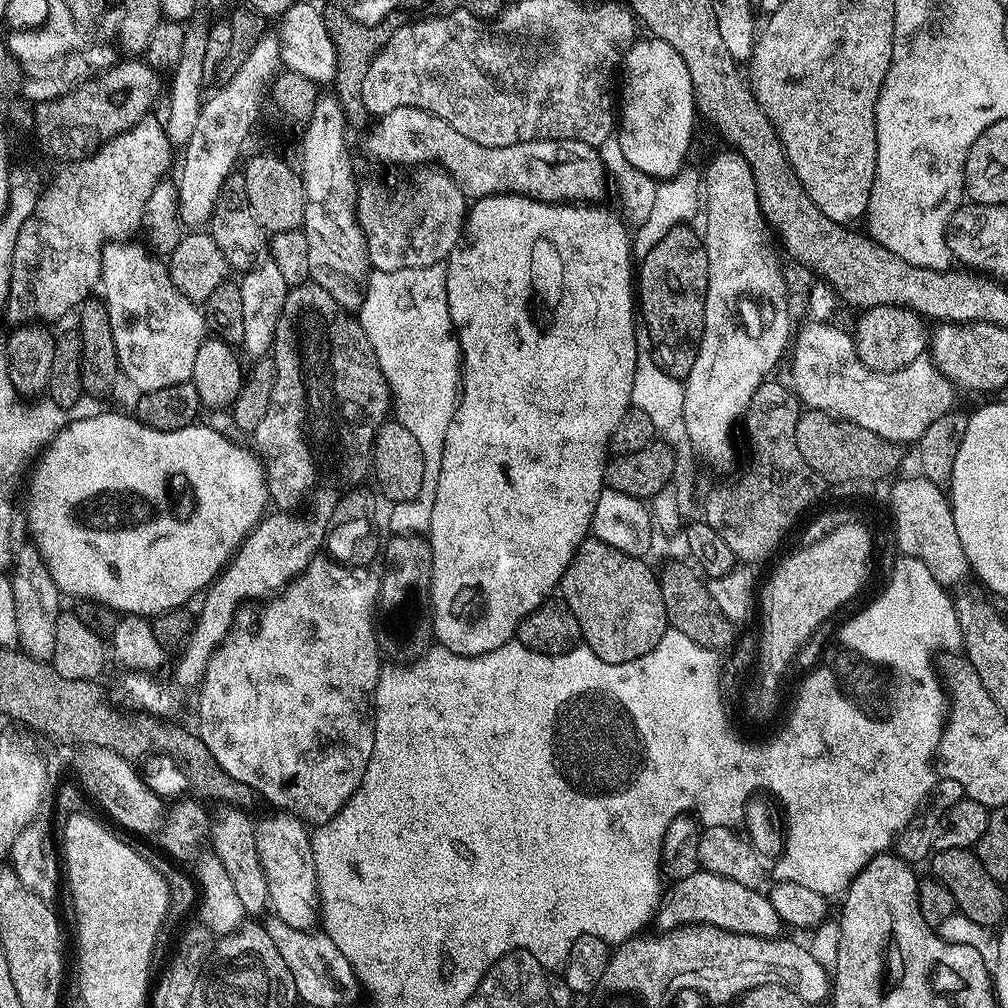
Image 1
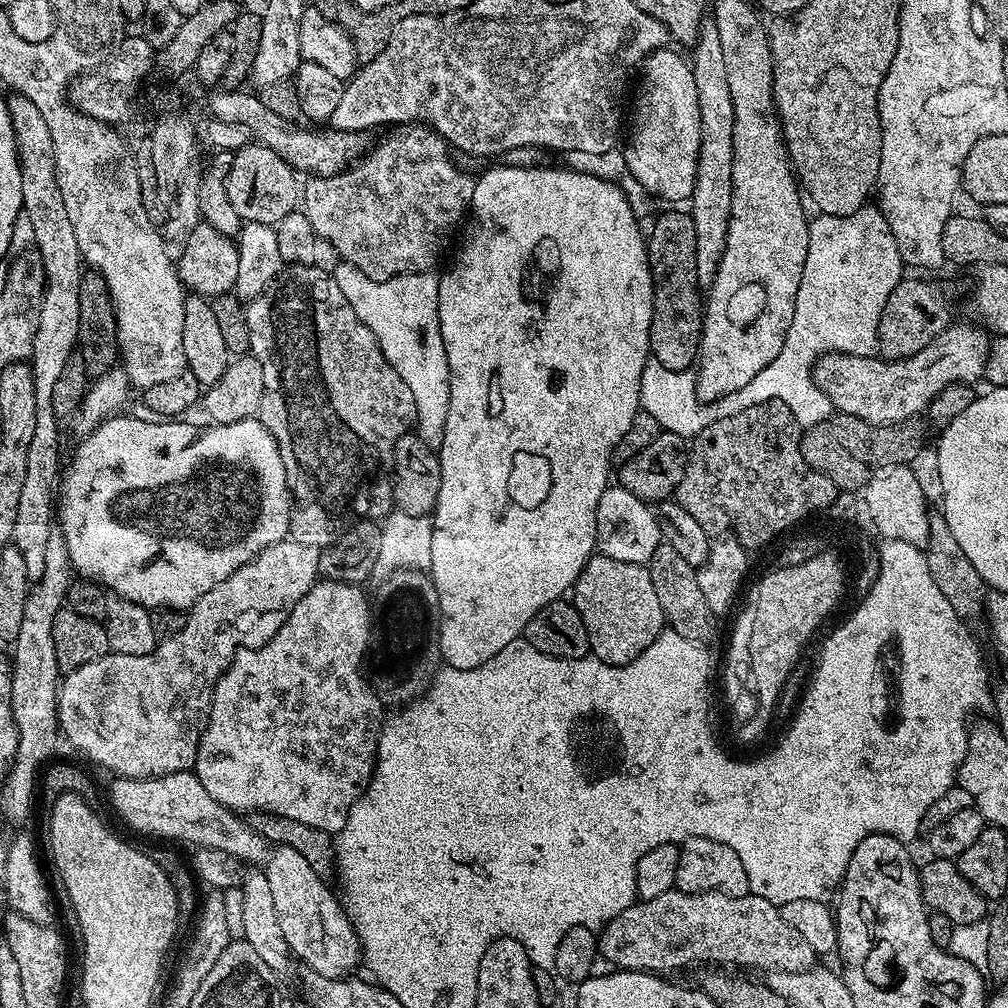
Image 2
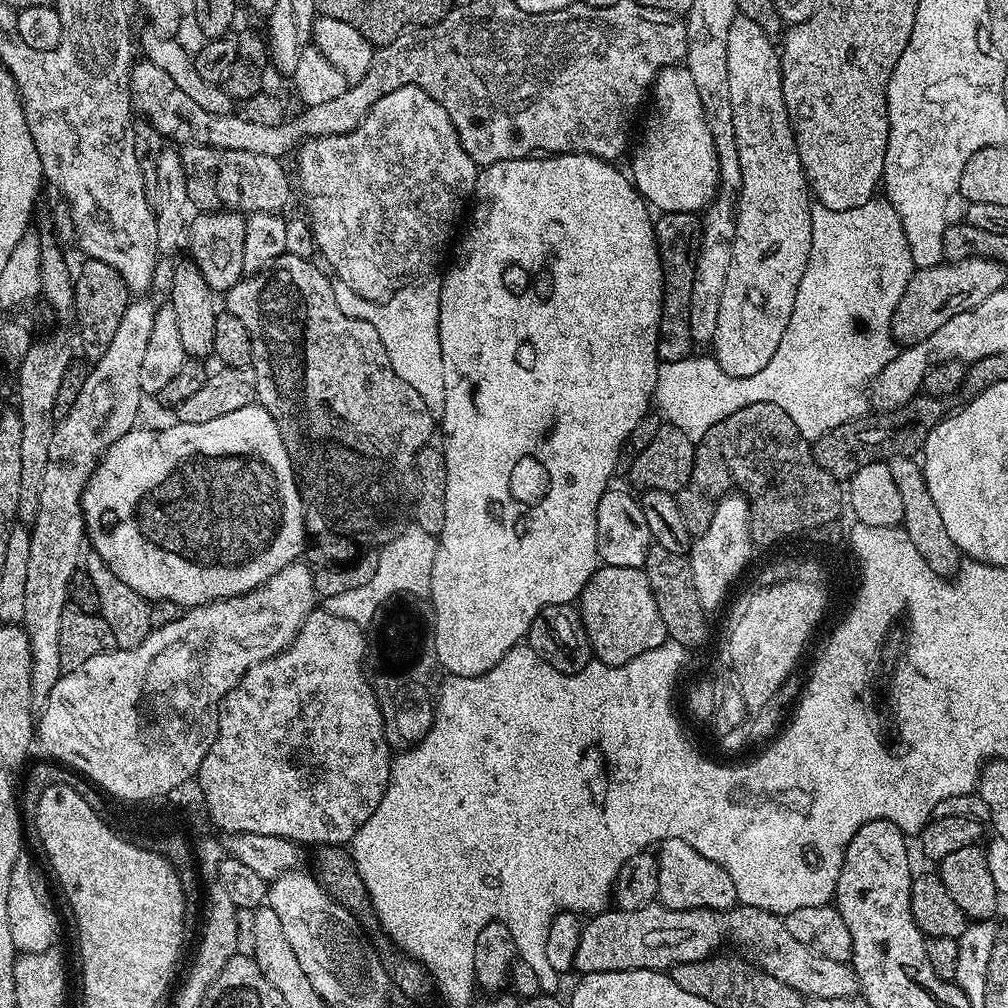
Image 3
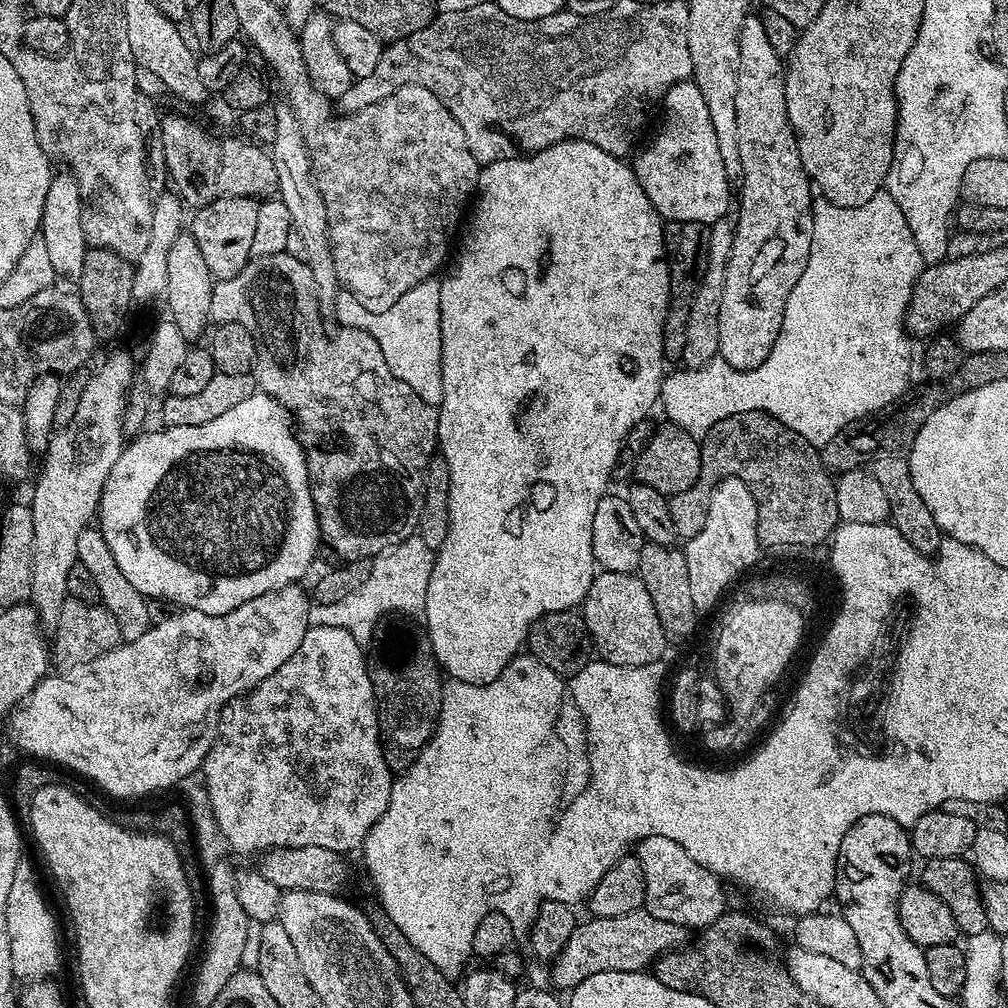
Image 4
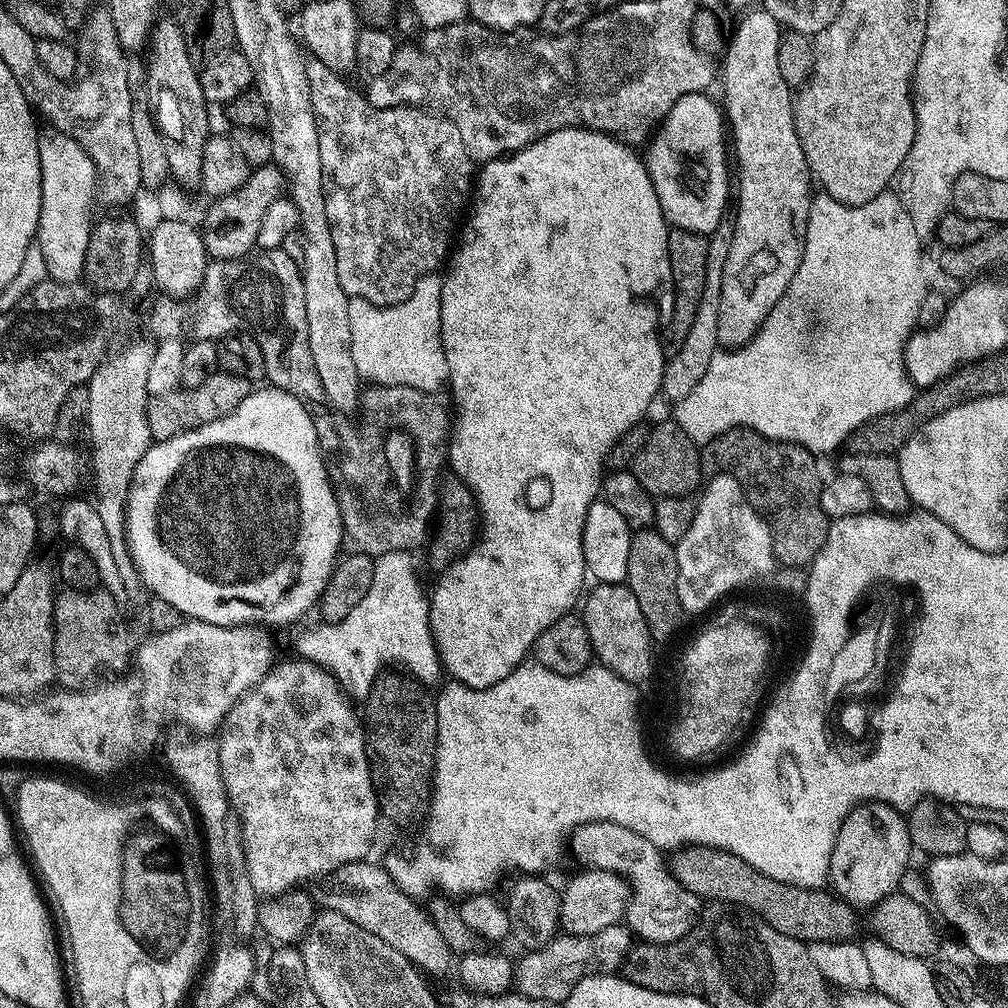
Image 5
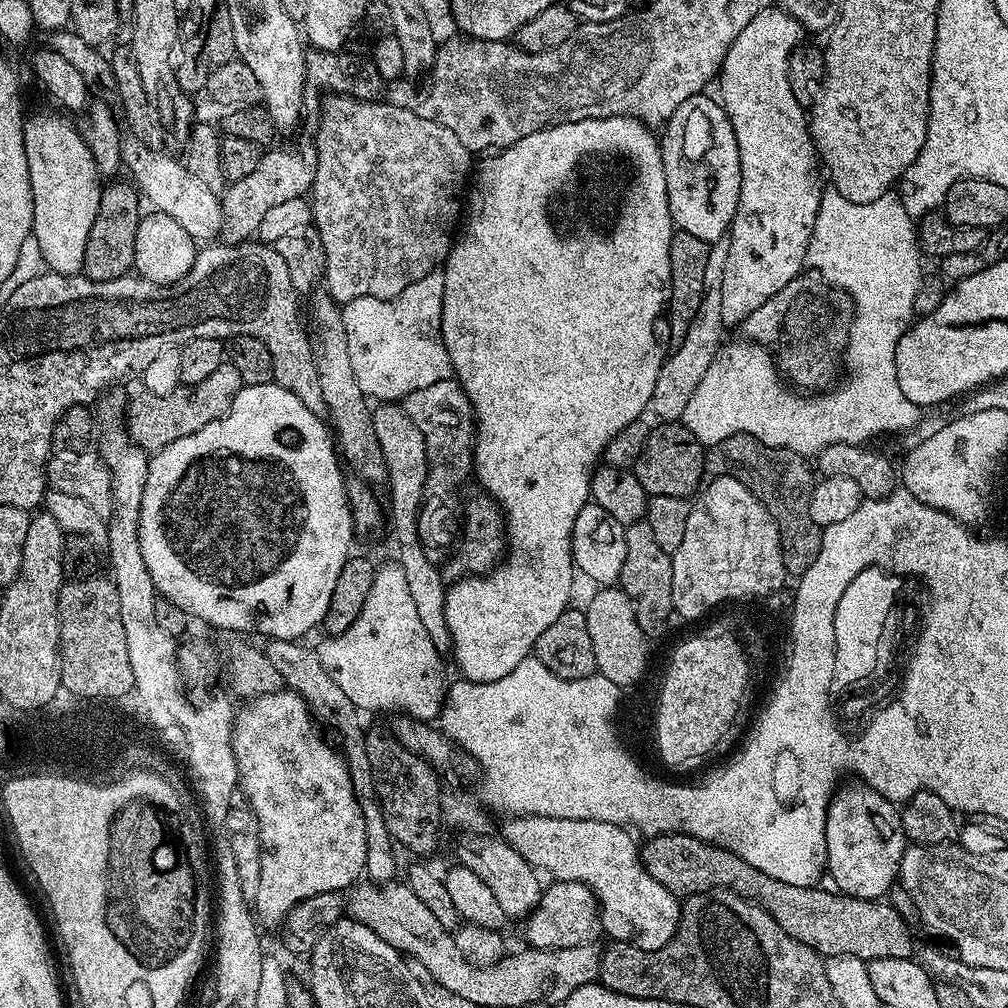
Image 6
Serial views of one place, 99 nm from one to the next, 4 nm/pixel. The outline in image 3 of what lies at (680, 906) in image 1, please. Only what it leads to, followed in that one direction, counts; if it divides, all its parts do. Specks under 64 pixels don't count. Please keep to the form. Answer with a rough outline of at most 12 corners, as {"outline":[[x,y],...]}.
{"outline":[[597,912],[577,973],[671,970],[723,944],[805,998],[852,998],[856,971],[772,912]]}

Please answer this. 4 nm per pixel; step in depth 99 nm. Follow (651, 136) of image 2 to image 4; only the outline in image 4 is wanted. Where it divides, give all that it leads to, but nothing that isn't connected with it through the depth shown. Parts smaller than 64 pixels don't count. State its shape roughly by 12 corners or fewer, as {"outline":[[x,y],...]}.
{"outline":[[702,90],[664,95],[634,171],[661,221],[729,215],[730,181]]}

